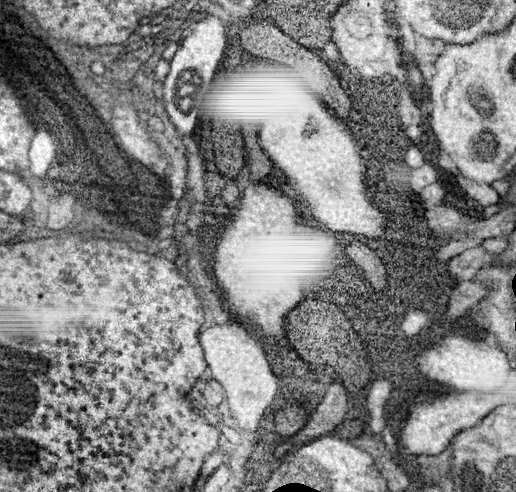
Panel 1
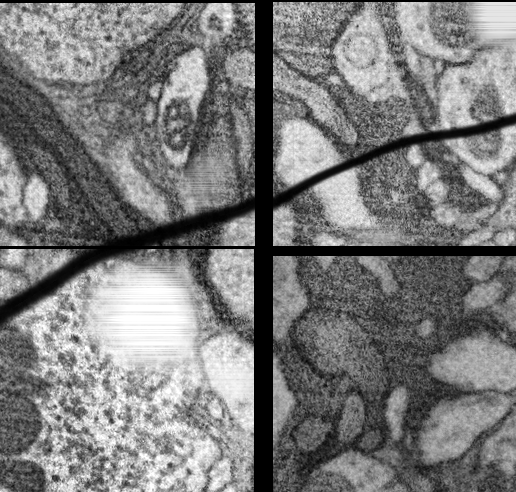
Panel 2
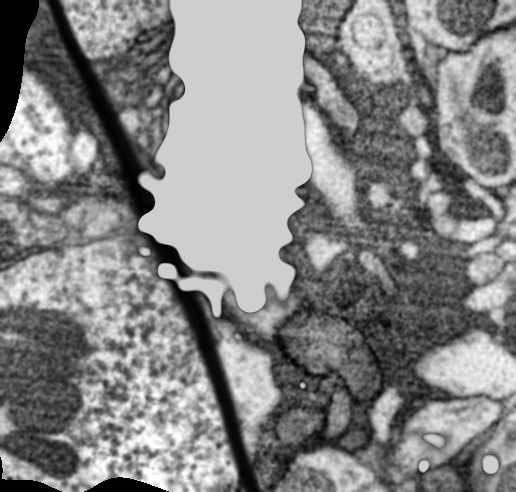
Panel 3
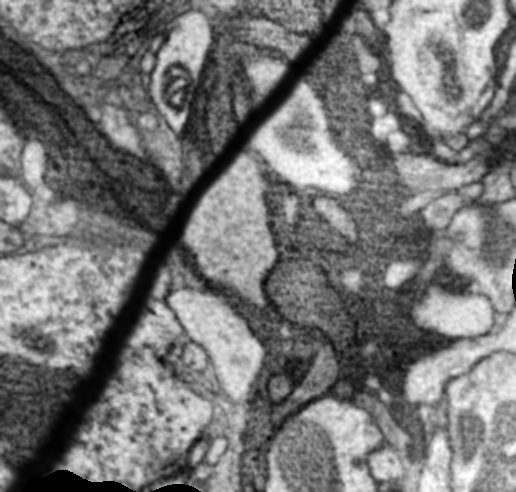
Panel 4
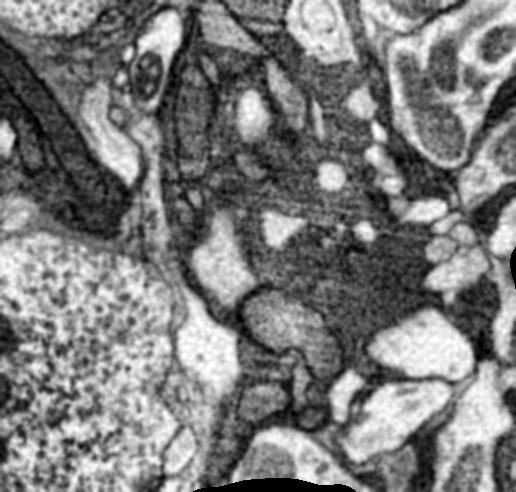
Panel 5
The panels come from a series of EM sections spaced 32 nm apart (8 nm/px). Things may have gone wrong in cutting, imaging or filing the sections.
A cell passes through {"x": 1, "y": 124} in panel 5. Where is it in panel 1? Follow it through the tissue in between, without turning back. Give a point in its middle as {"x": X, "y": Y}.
{"x": 44, "y": 146}

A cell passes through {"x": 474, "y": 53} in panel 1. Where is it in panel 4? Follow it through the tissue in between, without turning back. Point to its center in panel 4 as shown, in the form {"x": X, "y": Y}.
{"x": 442, "y": 39}

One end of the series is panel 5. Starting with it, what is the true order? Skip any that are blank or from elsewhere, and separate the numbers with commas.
5, 3, 2, 1, 4

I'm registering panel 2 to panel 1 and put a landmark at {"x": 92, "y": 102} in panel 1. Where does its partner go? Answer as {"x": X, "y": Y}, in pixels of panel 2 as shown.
{"x": 81, "y": 144}

